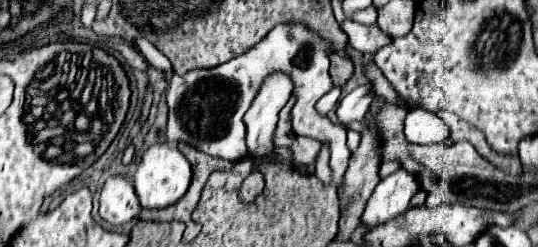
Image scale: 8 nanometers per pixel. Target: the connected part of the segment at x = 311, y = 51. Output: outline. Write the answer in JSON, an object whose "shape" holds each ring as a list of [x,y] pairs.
{"shape":[[[301,23],[279,24],[273,31],[267,33],[267,37],[263,41],[259,41],[255,47],[251,47],[247,53],[233,57],[229,63],[211,67],[211,69],[193,69],[185,75],[173,75],[169,89],[167,89],[167,105],[169,105],[169,121],[167,121],[167,139],[175,139],[177,143],[189,143],[191,147],[211,155],[211,157],[219,157],[219,159],[229,159],[235,161],[239,157],[243,157],[247,153],[245,147],[245,123],[243,123],[243,115],[245,111],[251,107],[257,89],[261,87],[261,83],[269,77],[269,73],[287,73],[289,79],[293,81],[293,95],[295,95],[295,105],[291,109],[291,127],[293,133],[299,137],[311,137],[319,143],[329,145],[330,160],[329,167],[332,172],[333,185],[339,189],[341,177],[347,169],[347,159],[351,155],[349,147],[347,147],[347,137],[345,137],[345,129],[335,125],[329,117],[323,117],[315,111],[315,101],[327,93],[333,87],[331,75],[329,75],[329,55],[327,55],[327,43],[321,41],[319,37],[311,35]]]}

